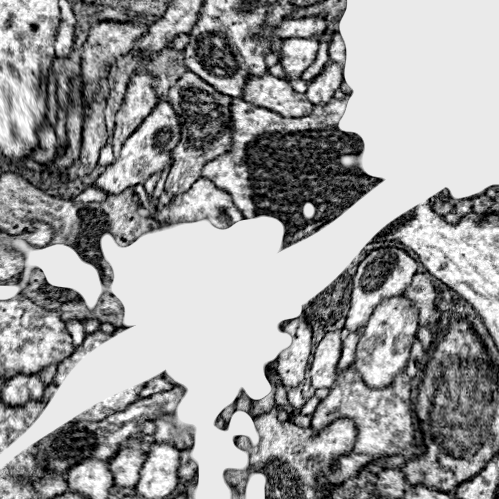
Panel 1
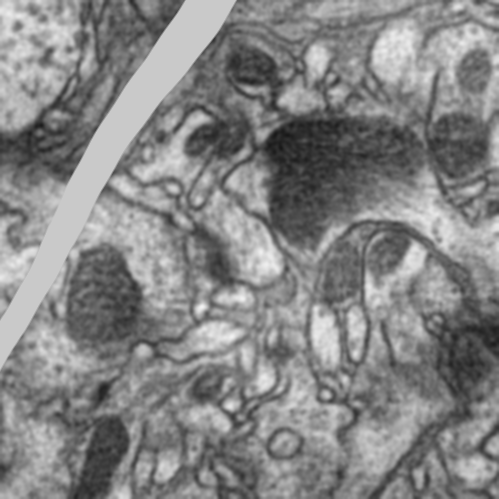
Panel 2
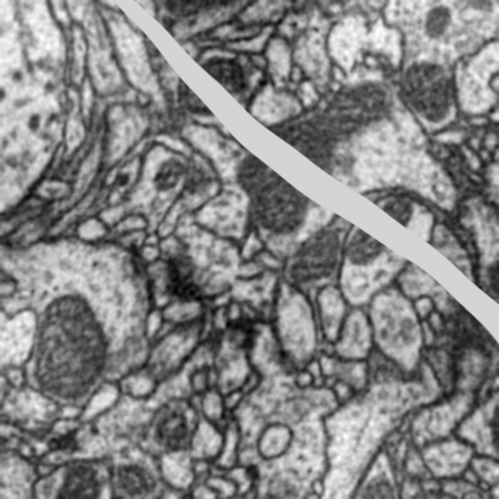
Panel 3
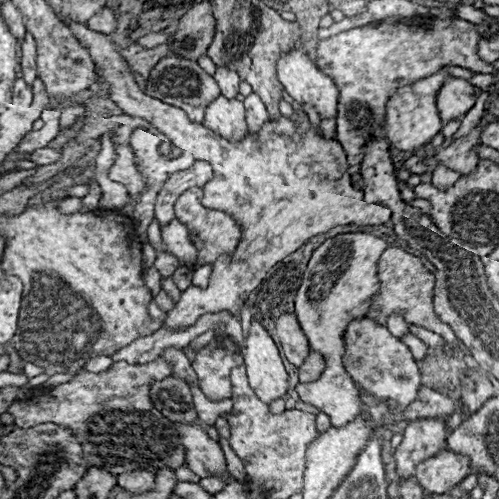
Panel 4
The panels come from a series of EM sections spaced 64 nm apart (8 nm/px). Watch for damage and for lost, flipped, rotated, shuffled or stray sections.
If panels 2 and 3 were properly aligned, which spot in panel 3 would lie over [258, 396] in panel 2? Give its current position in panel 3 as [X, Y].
[235, 390]

